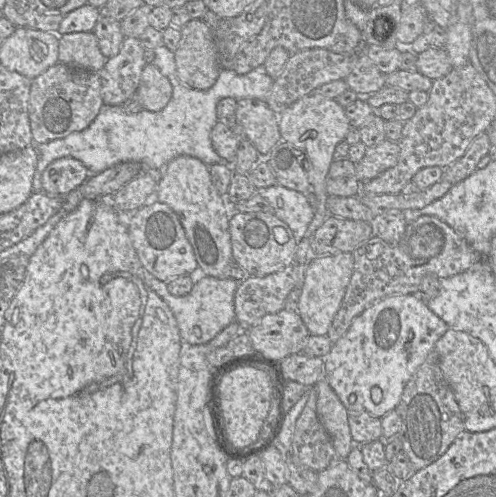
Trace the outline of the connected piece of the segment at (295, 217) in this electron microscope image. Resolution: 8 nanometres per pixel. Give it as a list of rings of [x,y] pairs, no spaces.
[[[278,184],[259,189],[258,194],[269,202],[273,214],[290,228],[298,243],[314,216],[305,194]]]

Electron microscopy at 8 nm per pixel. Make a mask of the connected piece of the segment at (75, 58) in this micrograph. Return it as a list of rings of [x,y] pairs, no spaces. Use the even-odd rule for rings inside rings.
[[[92,31],[59,35],[58,58],[59,63],[91,72],[99,72],[108,61]]]

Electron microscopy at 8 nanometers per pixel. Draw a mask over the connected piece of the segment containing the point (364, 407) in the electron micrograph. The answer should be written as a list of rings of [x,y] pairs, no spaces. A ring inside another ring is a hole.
[[[411,294],[406,295],[392,295],[385,297],[380,301],[377,301],[373,305],[365,309],[360,315],[358,315],[351,323],[347,332],[333,344],[330,352],[323,357],[324,359],[324,377],[331,388],[334,390],[342,404],[349,411],[349,413],[366,413],[370,416],[382,418],[389,412],[395,410],[398,406],[404,387],[407,382],[416,373],[418,368],[424,363],[428,354],[434,350],[436,342],[446,333],[449,329],[448,325],[440,319],[436,314],[434,314],[427,306],[427,302],[422,301],[419,297]],[[373,387],[378,387],[383,393],[383,398],[379,404],[375,404],[371,398],[371,389]]]

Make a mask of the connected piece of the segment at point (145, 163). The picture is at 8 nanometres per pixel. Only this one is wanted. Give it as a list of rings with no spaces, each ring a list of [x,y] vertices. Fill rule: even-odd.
[[[166,46],[156,47],[153,63],[172,84],[172,97],[168,104],[158,112],[142,110],[135,114],[126,114],[120,106],[103,105],[91,124],[80,132],[35,145],[38,164],[33,177],[33,192],[44,191],[42,173],[53,161],[71,157],[82,162],[90,172],[96,175],[123,162],[141,164],[143,172],[158,171],[179,157],[195,157],[206,165],[223,164],[229,161],[221,158],[214,150],[210,138],[211,131],[219,121],[216,105],[223,98],[241,100],[257,98],[263,100],[273,86],[274,79],[268,75],[264,65],[260,65],[245,75],[237,74],[233,69],[221,70],[215,84],[207,90],[196,90],[186,86],[177,77],[174,52]]]

